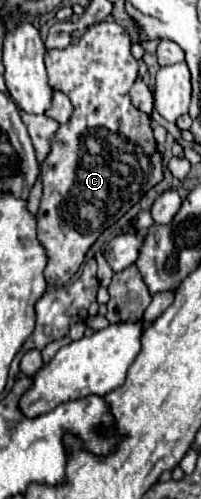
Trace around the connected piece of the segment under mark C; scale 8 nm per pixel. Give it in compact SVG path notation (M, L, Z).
M99 22L95 26L89 26L79 42L69 44L63 50L47 50L45 66L49 72L49 86L53 90L65 92L75 106L71 120L63 124L55 134L51 152L43 164L43 200L37 212L39 240L49 256L45 278L49 288L61 288L81 268L85 254L103 234L107 218L113 218L113 222L117 222L165 176L163 156L157 150L151 116L137 110L129 98L129 90L137 78L139 64L131 54L131 36L117 22Z

